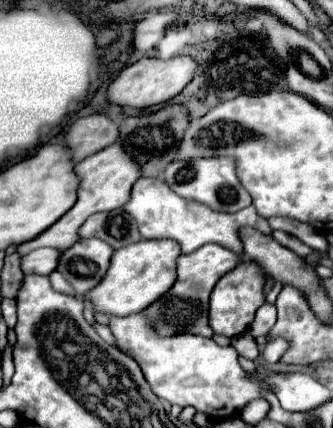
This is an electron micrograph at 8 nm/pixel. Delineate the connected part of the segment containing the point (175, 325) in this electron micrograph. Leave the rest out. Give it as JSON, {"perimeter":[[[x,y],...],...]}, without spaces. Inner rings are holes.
{"perimeter":[[[204,244],[192,254],[184,254],[178,260],[178,280],[168,294],[164,294],[158,302],[146,308],[146,316],[154,322],[154,328],[160,334],[176,334],[176,332],[198,332],[202,336],[212,338],[214,332],[208,326],[208,298],[214,284],[230,270],[234,270],[242,258],[236,252],[220,244]]]}

